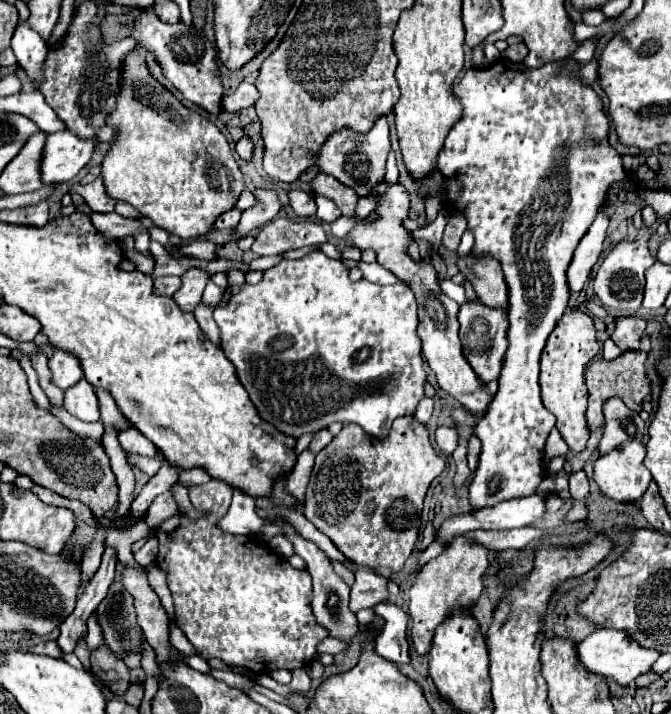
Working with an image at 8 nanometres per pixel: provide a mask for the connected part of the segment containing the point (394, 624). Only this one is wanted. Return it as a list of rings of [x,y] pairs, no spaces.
[[[382,601],[374,605],[374,611],[386,619],[386,629],[376,639],[374,651],[390,661],[398,663],[410,663],[408,657],[408,639],[406,639],[406,625],[408,615],[392,601]]]

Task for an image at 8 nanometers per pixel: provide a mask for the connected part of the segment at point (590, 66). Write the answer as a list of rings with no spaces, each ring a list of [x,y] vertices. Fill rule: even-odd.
[[[593,58],[588,63],[580,63],[580,79],[582,79],[582,83],[584,85],[591,86],[597,77],[595,77],[595,73],[598,70],[597,61]]]

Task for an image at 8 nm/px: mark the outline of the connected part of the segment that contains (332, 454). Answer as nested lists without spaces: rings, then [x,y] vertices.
[[[412,417],[396,419],[388,437],[382,441],[364,435],[358,425],[344,425],[344,429],[332,439],[332,443],[316,455],[304,497],[304,515],[354,563],[372,569],[388,567],[392,569],[392,573],[398,573],[418,543],[424,495],[430,483],[442,471],[444,459],[436,455],[434,447],[430,445],[426,427]]]

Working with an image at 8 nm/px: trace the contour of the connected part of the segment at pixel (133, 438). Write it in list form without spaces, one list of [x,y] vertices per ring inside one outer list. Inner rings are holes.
[[[130,427],[122,433],[118,433],[118,441],[124,447],[126,453],[136,453],[136,455],[144,455],[144,457],[156,457],[158,449],[154,447],[154,443],[150,443],[138,429]]]

